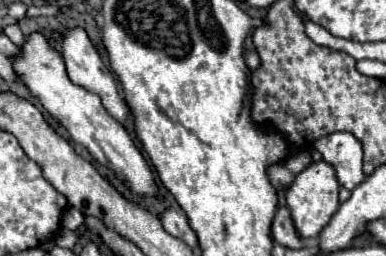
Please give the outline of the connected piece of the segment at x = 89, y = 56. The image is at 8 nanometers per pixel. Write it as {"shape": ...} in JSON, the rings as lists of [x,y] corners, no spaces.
{"shape":[[[70,28],[68,32],[64,32],[60,46],[62,46],[62,56],[64,56],[64,64],[66,64],[66,72],[68,72],[70,80],[72,80],[74,84],[78,84],[78,86],[82,86],[82,88],[86,88],[86,90],[98,94],[98,96],[102,98],[102,106],[104,106],[118,122],[124,124],[124,122],[128,120],[128,116],[130,116],[130,110],[128,110],[128,106],[124,104],[124,100],[120,98],[118,86],[116,86],[116,82],[114,82],[114,76],[112,76],[110,70],[104,66],[100,54],[96,52],[96,48],[94,48],[92,40],[88,38],[86,30],[84,30],[84,28]]]}

